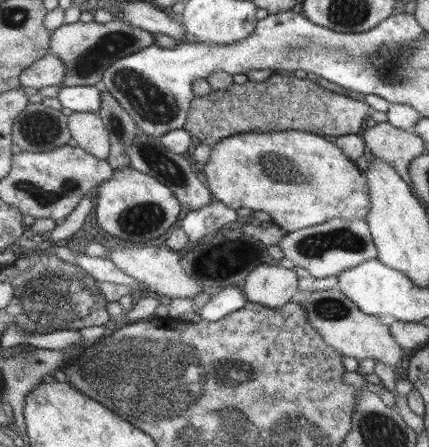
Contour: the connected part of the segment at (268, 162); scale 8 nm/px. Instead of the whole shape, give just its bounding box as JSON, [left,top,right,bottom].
[203,130,370,233]

